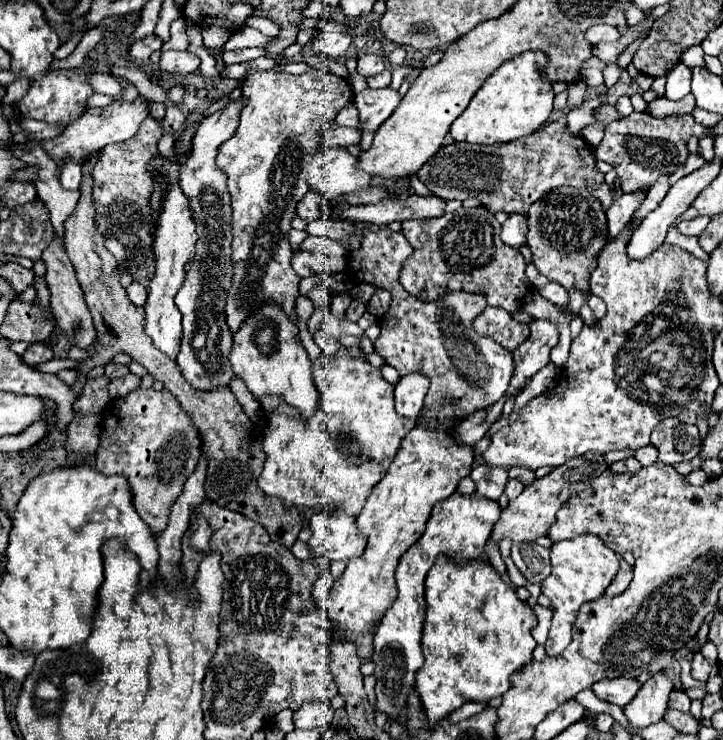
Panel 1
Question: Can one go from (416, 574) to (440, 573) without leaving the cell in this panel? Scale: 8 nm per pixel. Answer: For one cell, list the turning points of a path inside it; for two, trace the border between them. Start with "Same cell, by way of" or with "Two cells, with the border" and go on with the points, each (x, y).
Two cells, with the border (426, 614), (425, 582), (428, 571), (432, 569), (436, 561), (441, 556), (444, 556), (455, 564), (464, 566), (477, 559)

